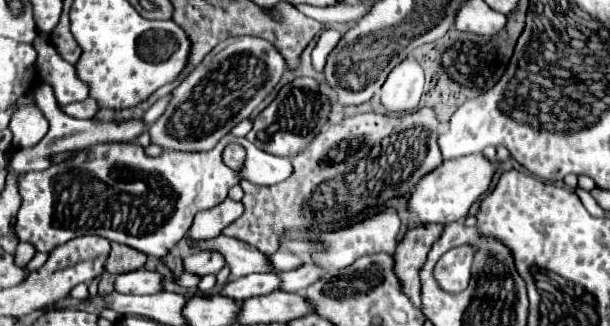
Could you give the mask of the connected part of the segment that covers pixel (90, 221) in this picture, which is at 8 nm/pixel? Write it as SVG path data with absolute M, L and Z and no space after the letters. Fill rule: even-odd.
M226 135L210 151L164 151L162 157L148 157L142 145L136 143L98 143L88 149L78 149L74 155L62 163L52 163L44 171L32 171L20 177L22 205L16 217L16 237L22 243L34 245L38 253L52 253L60 243L66 243L80 235L98 235L108 241L116 241L134 247L146 255L164 257L188 235L188 229L198 211L212 209L228 197L228 189L240 181L250 181L254 185L274 185L292 175L292 159L276 157L264 153L244 137ZM228 143L238 143L246 149L246 161L240 171L230 169L222 161L222 151Z

